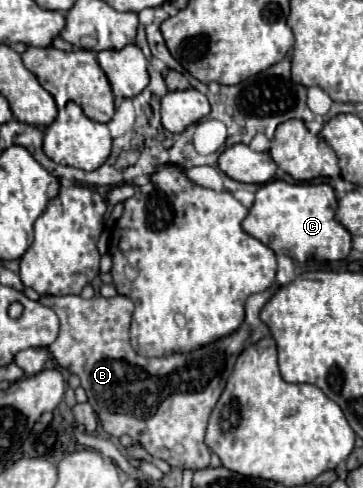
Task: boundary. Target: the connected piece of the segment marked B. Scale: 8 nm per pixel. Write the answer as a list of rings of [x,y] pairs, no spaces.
[[[266,293],[248,297],[246,319],[236,333],[188,355],[174,353],[158,359],[140,357],[132,349],[128,333],[134,303],[124,295],[116,295],[112,299],[44,295],[40,297],[40,303],[54,309],[60,319],[60,335],[48,347],[50,355],[56,359],[58,367],[80,377],[88,403],[100,417],[104,431],[112,437],[120,437],[124,433],[132,435],[152,457],[164,459],[172,467],[198,471],[210,465],[210,449],[204,443],[208,417],[224,391],[238,355],[248,345],[270,333],[268,325],[260,321],[260,311],[266,305]]]

